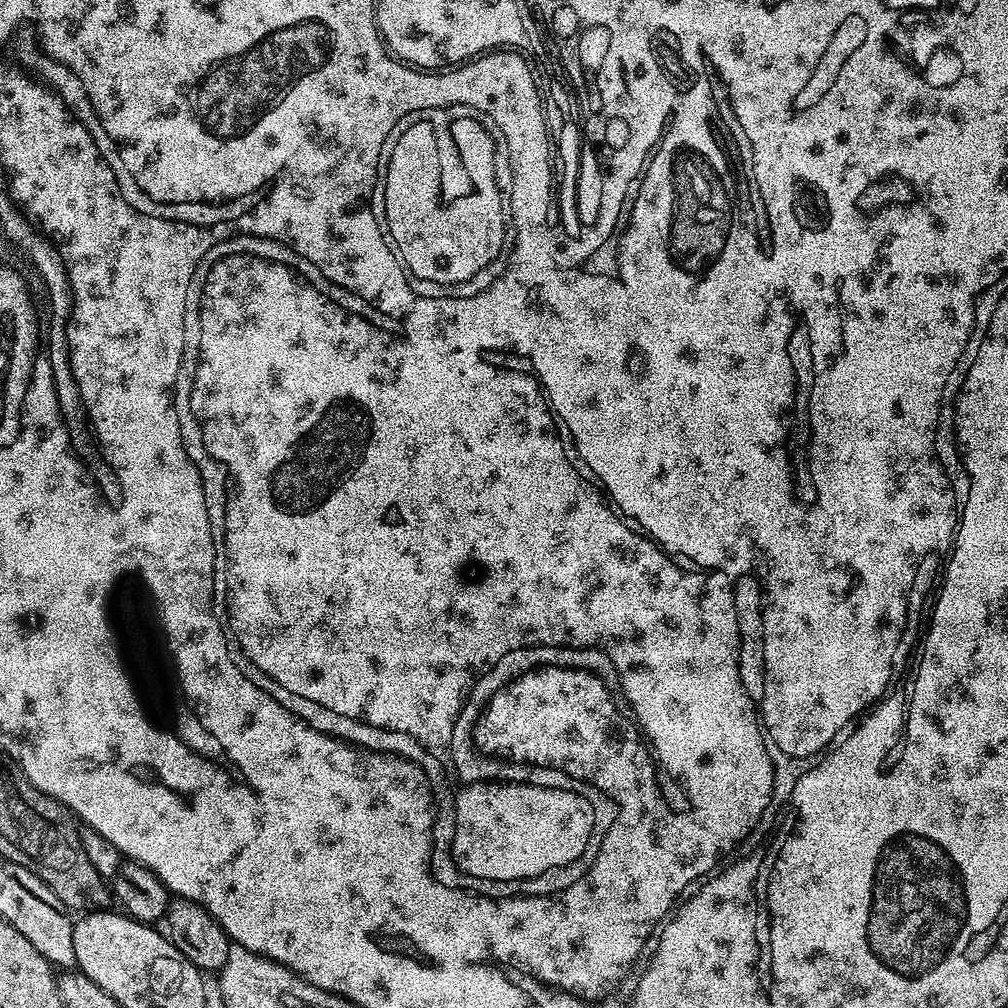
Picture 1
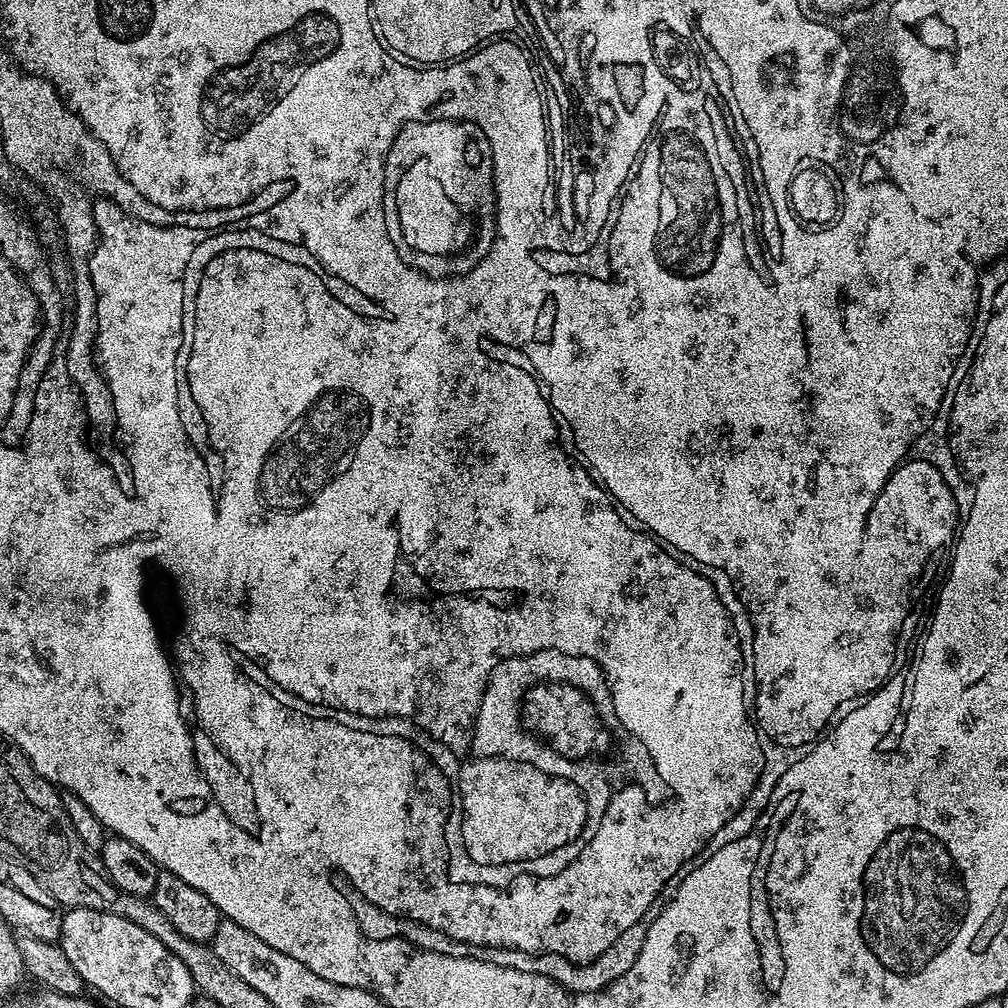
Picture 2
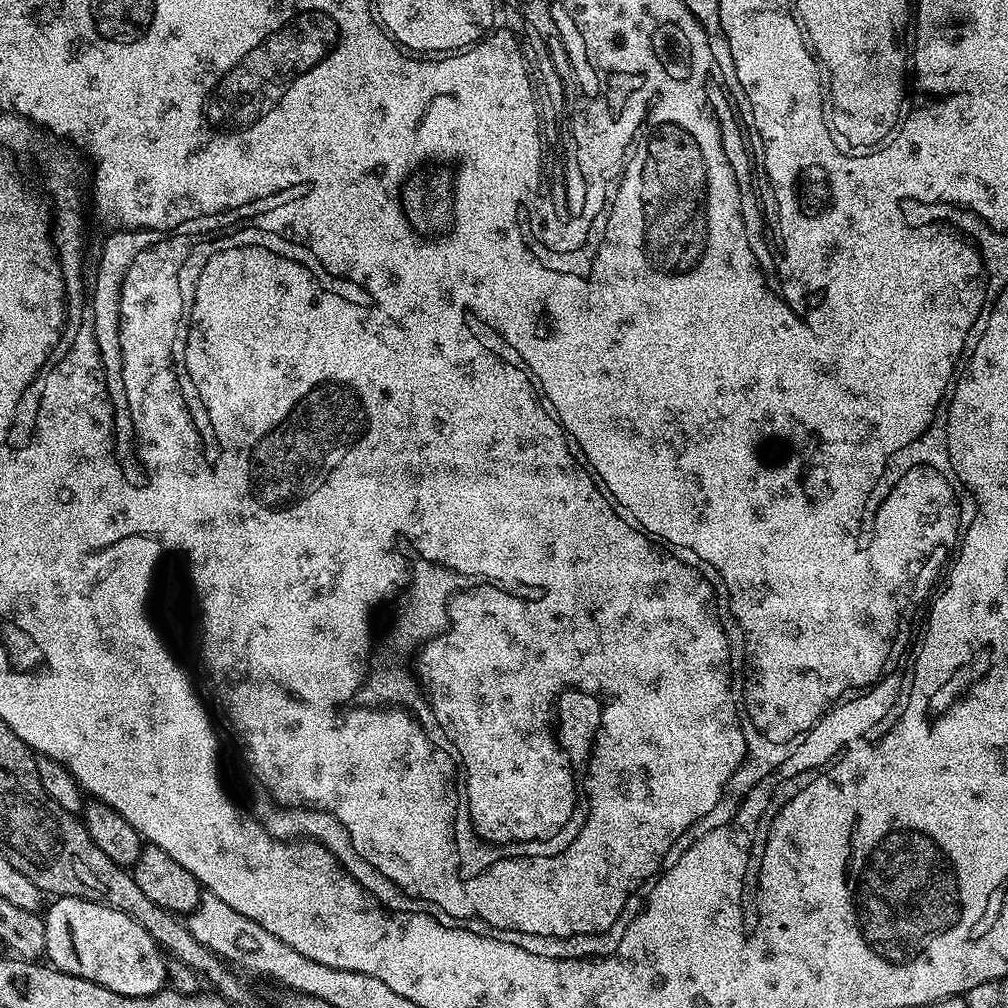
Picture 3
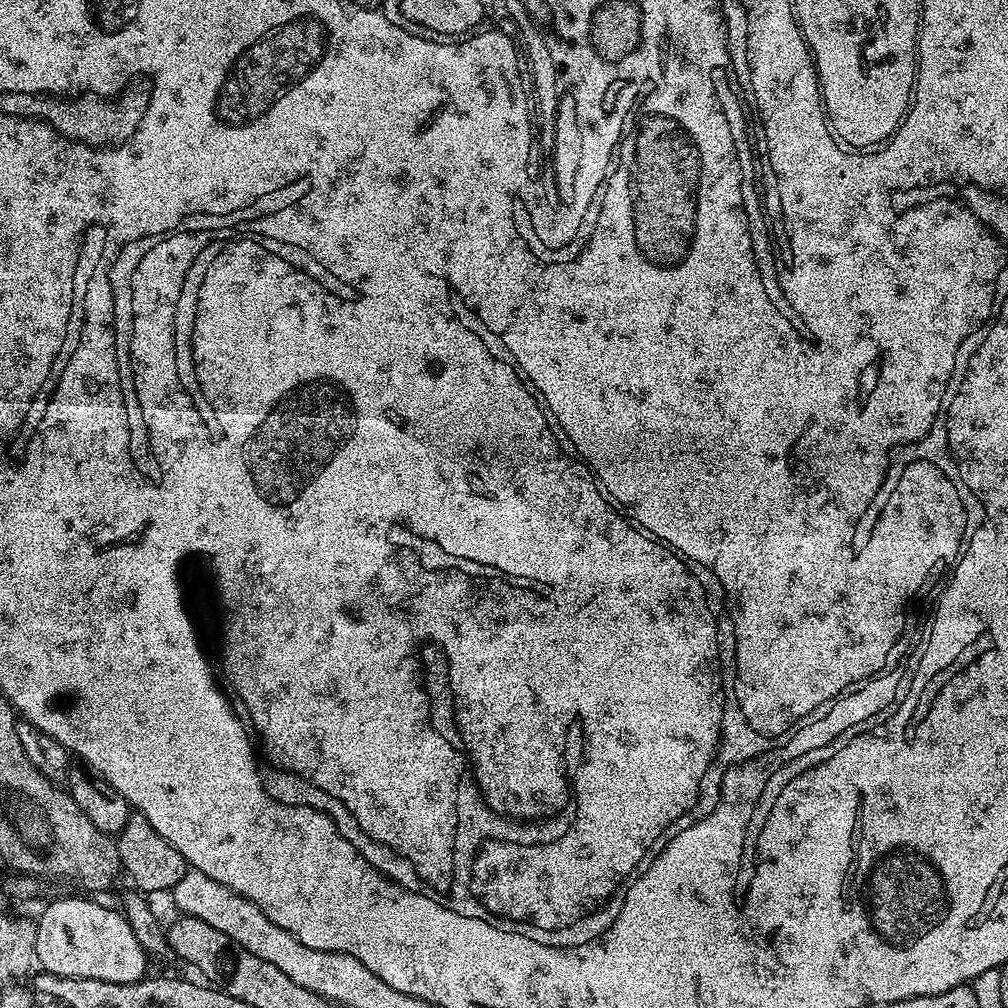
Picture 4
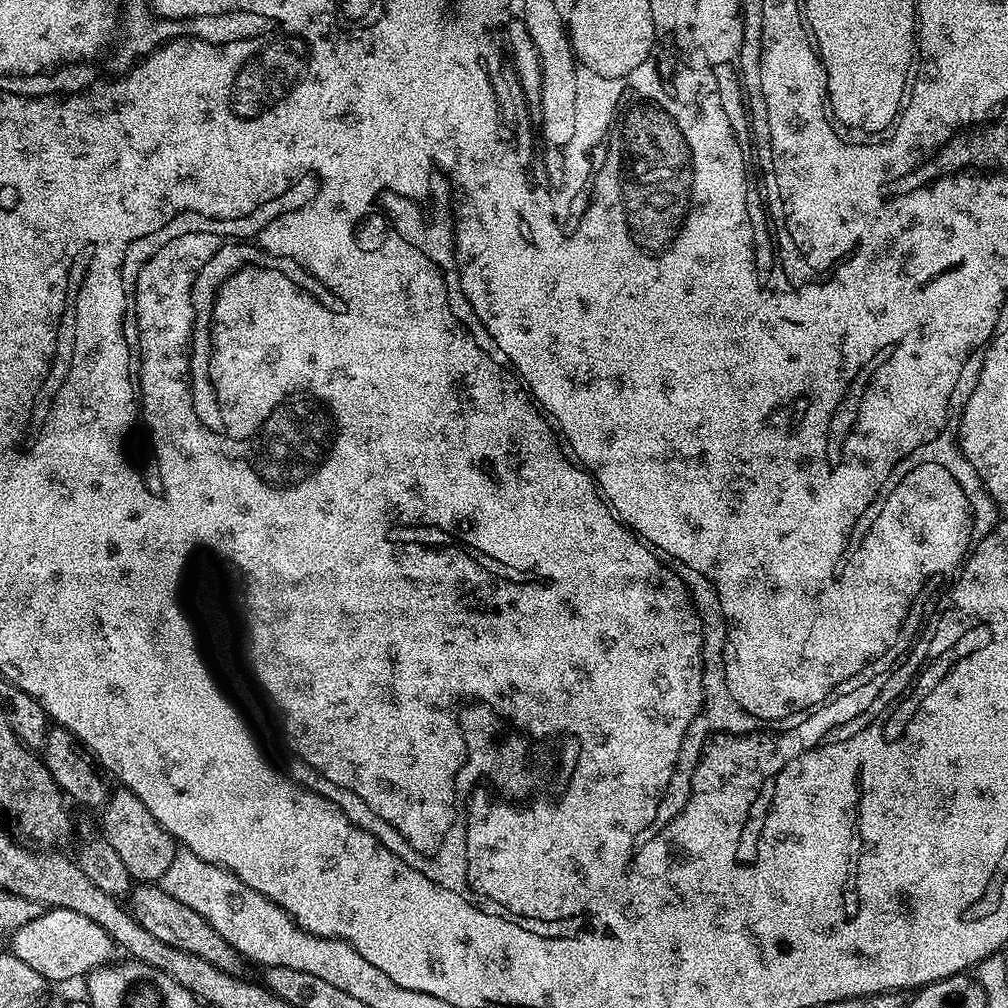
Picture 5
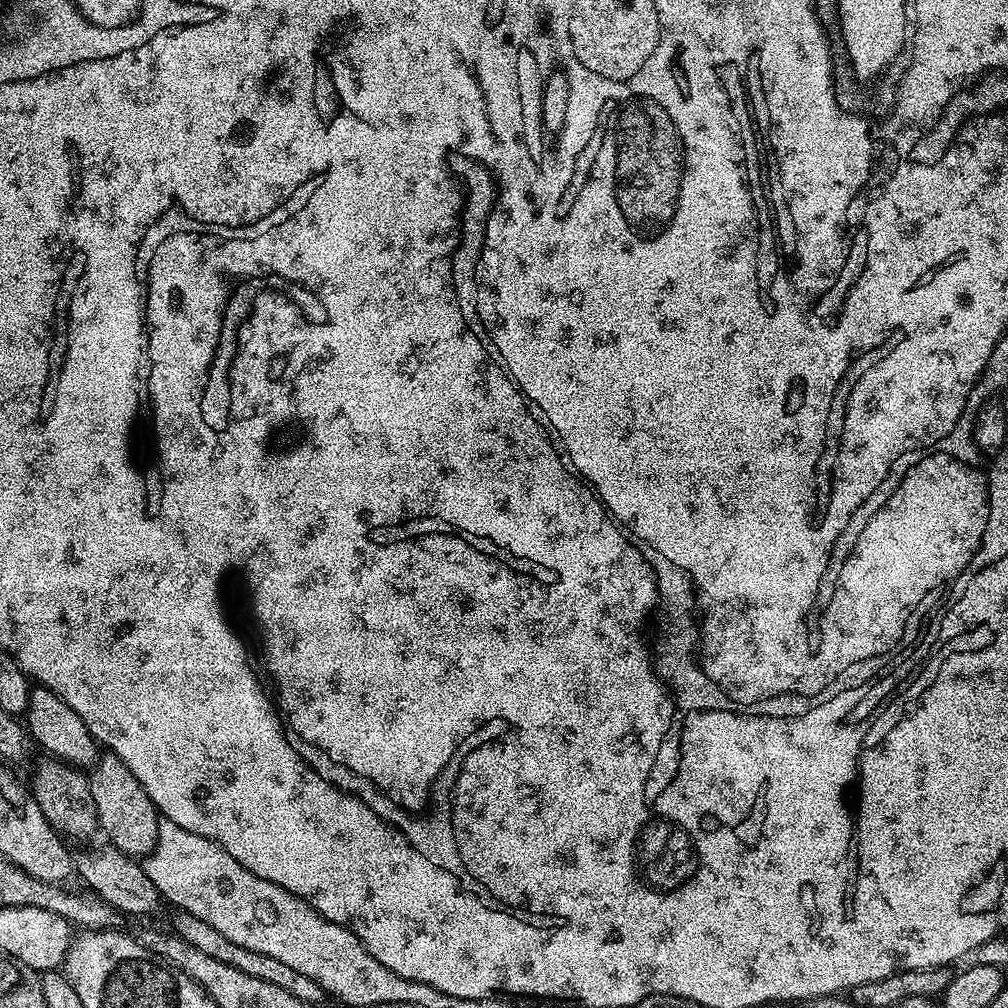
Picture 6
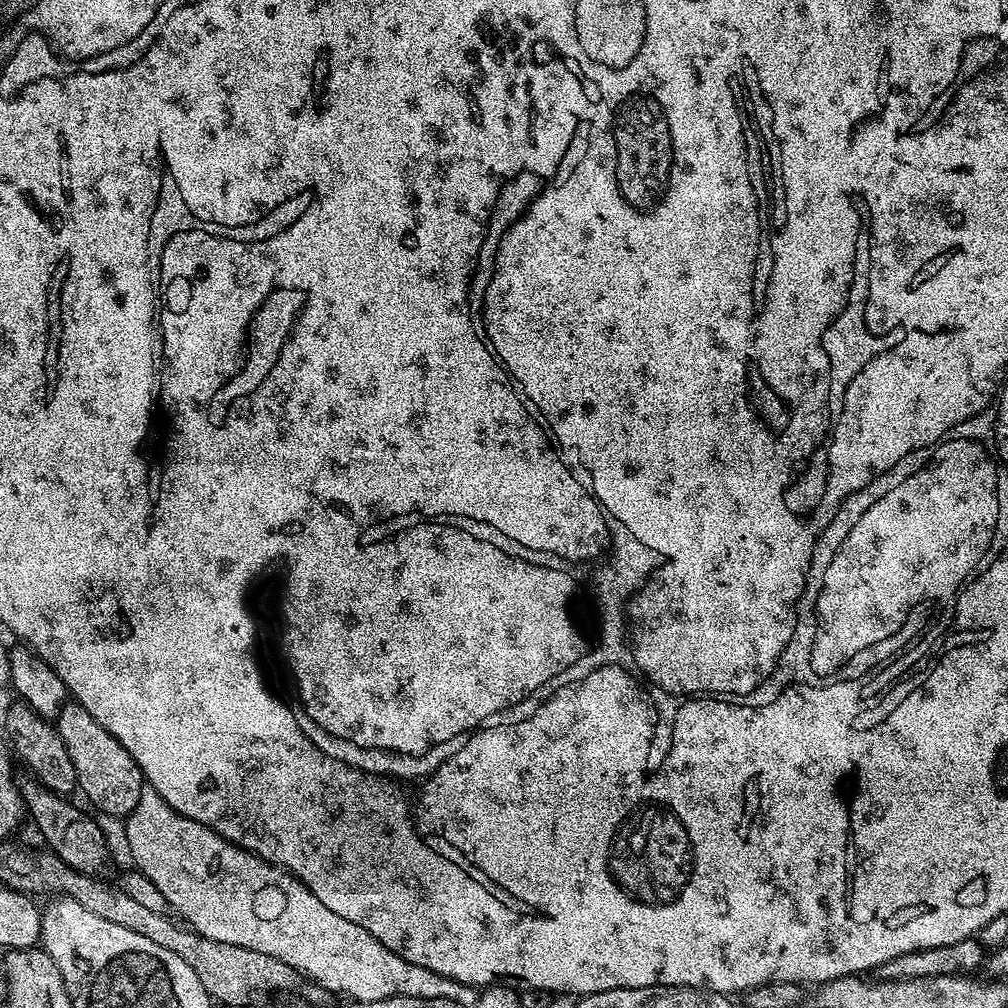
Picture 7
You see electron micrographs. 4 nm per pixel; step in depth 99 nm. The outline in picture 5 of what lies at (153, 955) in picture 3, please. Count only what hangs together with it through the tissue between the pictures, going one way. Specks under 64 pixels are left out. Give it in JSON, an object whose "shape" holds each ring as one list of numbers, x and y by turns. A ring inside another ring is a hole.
{"shape":[[48,908,41,916,12,933,10,951,13,956,26,962,30,970,38,970,38,974,50,982,57,982,72,980,75,976,87,977,95,968,109,963,113,959,114,945,110,934,106,934,98,922,90,922,90,918,74,914,74,910]]}

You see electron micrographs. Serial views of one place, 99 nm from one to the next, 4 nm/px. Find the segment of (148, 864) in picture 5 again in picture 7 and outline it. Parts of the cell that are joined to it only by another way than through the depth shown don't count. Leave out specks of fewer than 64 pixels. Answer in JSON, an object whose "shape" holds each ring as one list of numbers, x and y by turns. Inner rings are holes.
{"shape":[[69,702,56,716,54,721,56,732,66,746,66,754,70,754,70,762,74,762,77,789,97,808,108,816,127,818,138,806,138,798,142,798,146,787,138,762,130,758,130,750,106,730,106,726,98,726,94,718,82,705]]}

